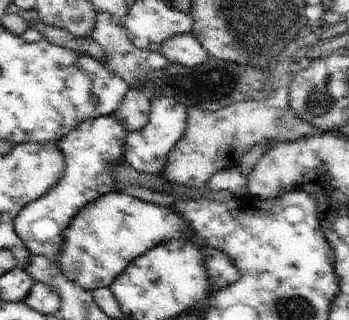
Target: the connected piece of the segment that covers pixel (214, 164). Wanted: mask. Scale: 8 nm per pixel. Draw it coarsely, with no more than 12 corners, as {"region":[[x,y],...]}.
{"region":[[289,105],[188,107],[162,176],[199,189],[254,145],[323,132]]}

